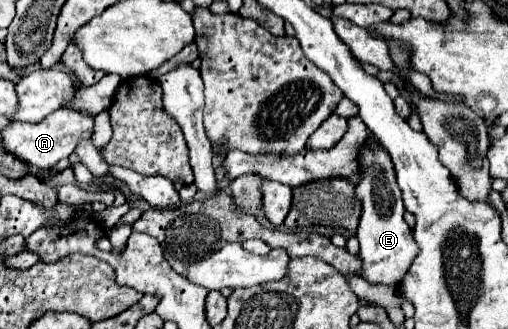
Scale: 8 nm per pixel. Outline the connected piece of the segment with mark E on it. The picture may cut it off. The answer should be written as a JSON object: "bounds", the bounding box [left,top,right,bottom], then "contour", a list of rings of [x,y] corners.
{"bounds":[354,137,418,285],"contour":[[[372,137],[372,141],[364,141],[356,151],[356,161],[360,165],[358,181],[354,183],[354,193],[362,205],[360,221],[356,239],[360,241],[360,257],[364,261],[362,265],[362,279],[370,283],[386,283],[386,285],[398,285],[410,267],[412,259],[418,253],[418,245],[412,237],[412,229],[404,221],[404,203],[402,203],[402,191],[396,183],[396,171],[390,155],[384,151],[384,147],[378,143],[378,139]]]}

